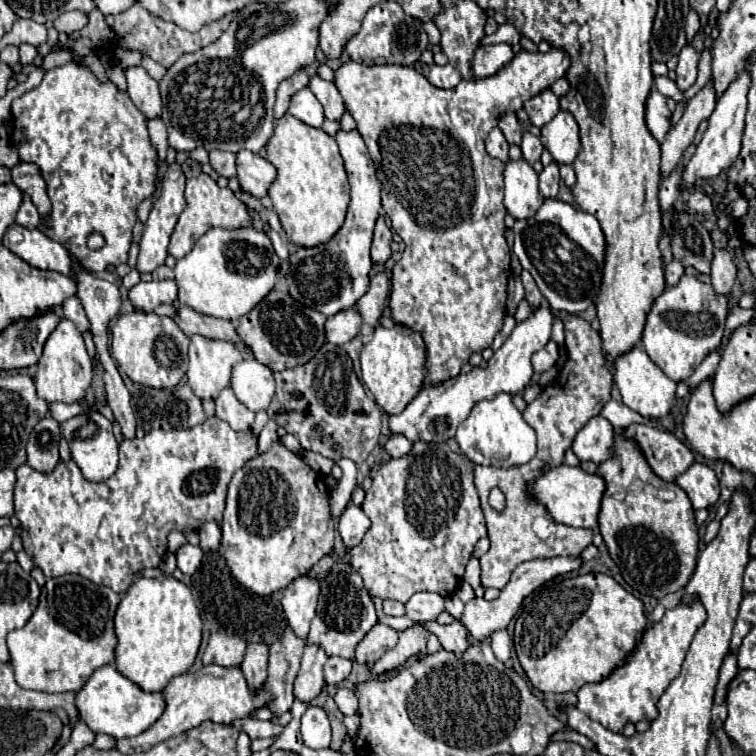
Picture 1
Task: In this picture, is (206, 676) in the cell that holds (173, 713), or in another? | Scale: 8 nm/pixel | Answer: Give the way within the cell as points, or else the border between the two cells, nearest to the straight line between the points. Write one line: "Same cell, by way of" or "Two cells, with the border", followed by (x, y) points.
Same cell, by way of (176, 715)

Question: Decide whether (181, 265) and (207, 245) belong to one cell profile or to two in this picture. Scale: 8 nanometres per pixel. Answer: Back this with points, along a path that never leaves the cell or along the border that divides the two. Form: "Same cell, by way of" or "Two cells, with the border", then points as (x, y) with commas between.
Same cell, by way of (197, 260)

